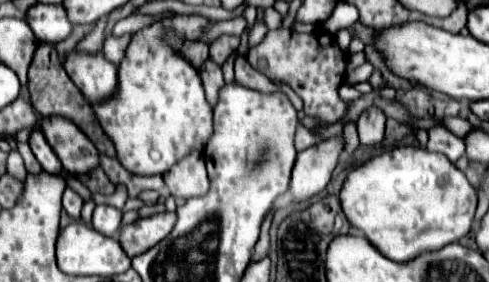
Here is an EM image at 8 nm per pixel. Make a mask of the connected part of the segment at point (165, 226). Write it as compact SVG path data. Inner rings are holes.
M162 211L144 219L138 219L120 229L120 245L128 257L140 255L160 243L176 225L174 211Z

